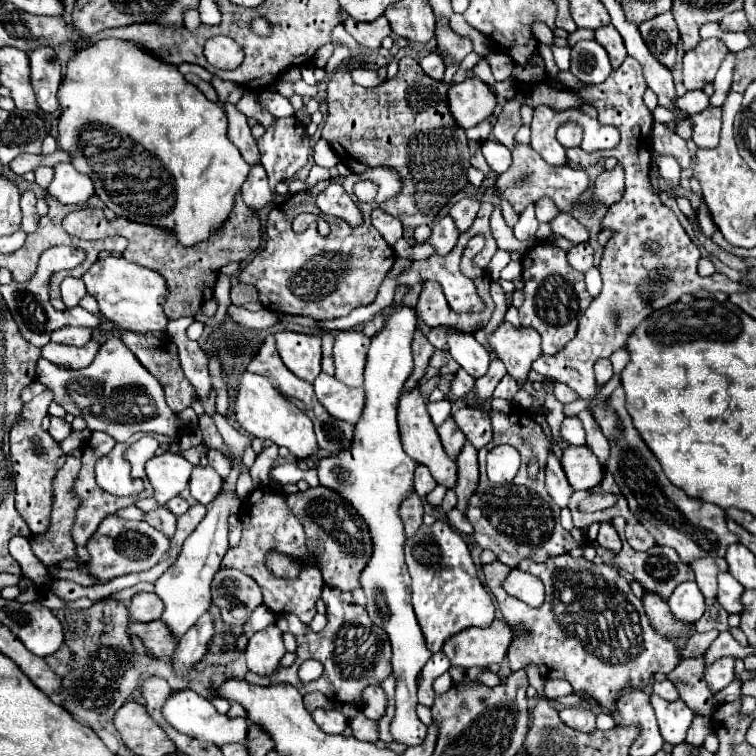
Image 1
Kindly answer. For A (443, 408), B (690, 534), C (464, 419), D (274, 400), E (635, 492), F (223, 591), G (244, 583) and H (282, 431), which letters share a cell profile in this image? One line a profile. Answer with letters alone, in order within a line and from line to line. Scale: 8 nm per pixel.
A
B E
C
D H
F G

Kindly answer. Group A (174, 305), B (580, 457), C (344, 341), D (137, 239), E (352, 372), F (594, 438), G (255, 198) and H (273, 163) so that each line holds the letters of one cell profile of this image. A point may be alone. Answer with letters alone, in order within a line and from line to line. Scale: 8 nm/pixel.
A D
B
C E
F
G
H

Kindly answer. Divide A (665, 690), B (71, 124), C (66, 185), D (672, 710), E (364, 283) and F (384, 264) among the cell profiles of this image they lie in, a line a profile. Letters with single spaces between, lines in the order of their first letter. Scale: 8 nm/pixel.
A
B
C
D
E F

